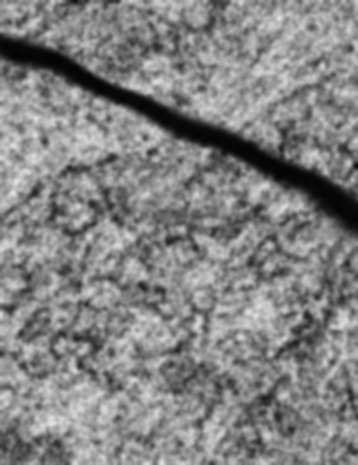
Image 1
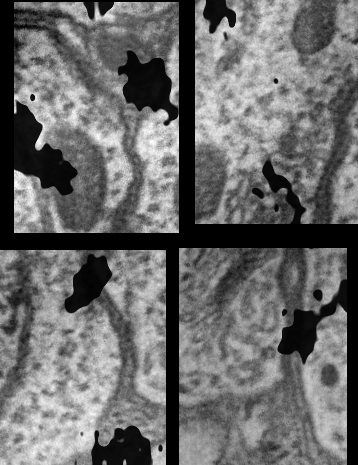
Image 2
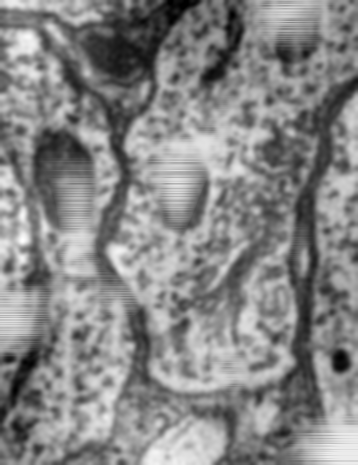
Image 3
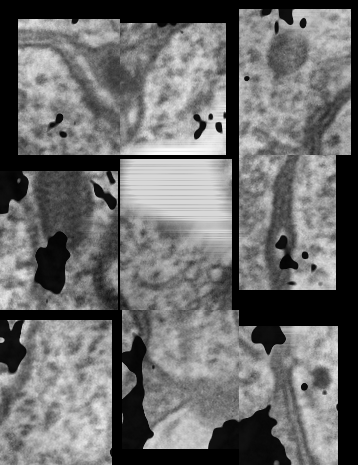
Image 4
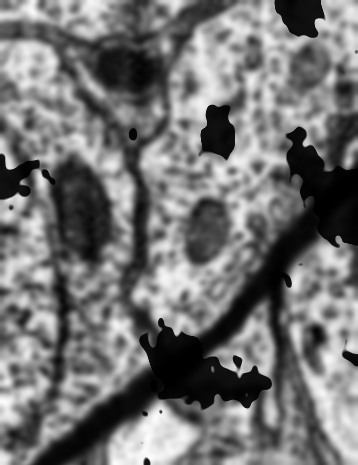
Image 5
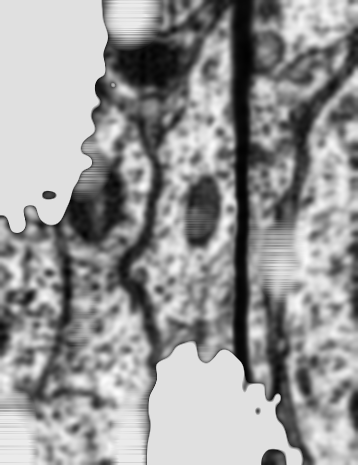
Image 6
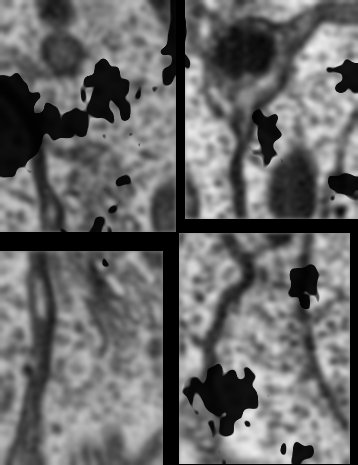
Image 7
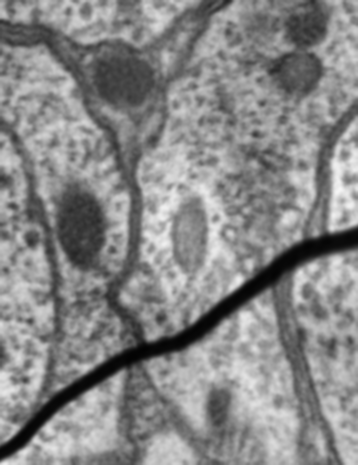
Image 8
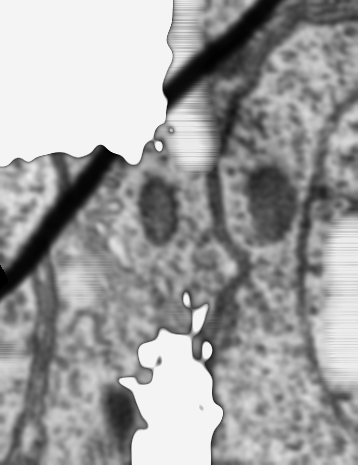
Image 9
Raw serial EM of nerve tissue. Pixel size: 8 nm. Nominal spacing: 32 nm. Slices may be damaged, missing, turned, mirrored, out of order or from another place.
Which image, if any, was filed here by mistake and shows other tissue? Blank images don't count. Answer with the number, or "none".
1

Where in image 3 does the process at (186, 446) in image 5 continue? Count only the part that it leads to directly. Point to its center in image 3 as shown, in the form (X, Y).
(196, 444)

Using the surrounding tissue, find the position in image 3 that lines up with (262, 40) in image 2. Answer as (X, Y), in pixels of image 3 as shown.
(246, 49)

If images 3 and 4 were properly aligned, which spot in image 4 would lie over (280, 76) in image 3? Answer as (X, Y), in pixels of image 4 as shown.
(272, 85)

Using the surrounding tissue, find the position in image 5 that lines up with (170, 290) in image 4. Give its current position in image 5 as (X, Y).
(197, 310)

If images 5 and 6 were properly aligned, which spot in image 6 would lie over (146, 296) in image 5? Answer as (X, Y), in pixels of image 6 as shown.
(144, 266)

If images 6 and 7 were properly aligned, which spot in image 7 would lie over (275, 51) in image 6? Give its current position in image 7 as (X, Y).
(50, 49)

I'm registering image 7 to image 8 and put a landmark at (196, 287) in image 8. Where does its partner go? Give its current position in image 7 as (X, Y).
(154, 289)

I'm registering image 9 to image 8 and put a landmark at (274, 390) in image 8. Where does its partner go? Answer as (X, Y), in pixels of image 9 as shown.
(66, 391)

